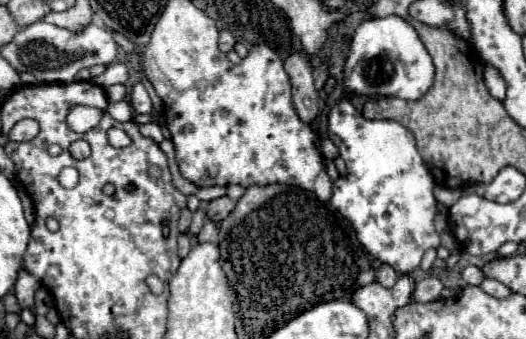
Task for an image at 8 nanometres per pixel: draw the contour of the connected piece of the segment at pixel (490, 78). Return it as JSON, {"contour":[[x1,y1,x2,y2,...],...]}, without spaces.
{"contour":[[486,66,486,72,484,72,484,80,486,80,486,86,490,90,490,94,496,98,496,100,504,100,506,96,506,84,502,80,502,76,498,74,498,70,494,70,492,66]]}

